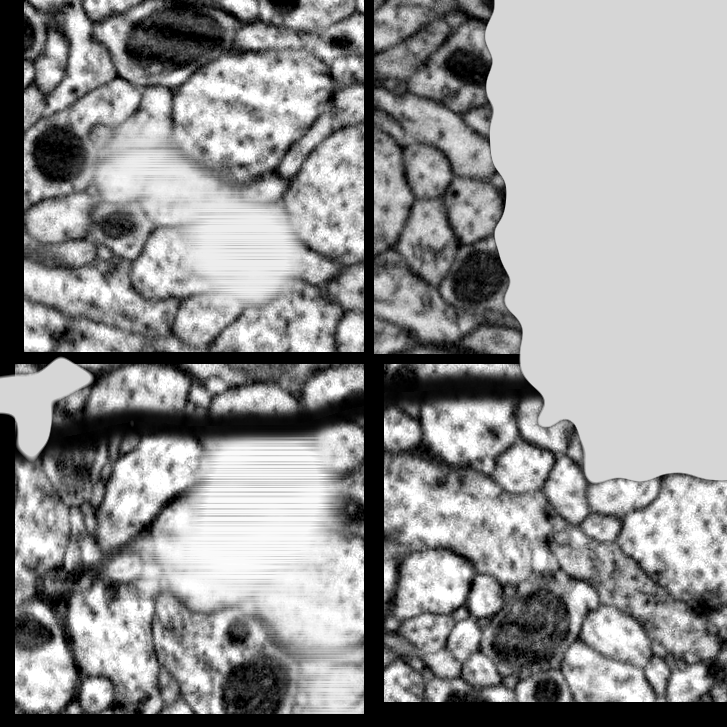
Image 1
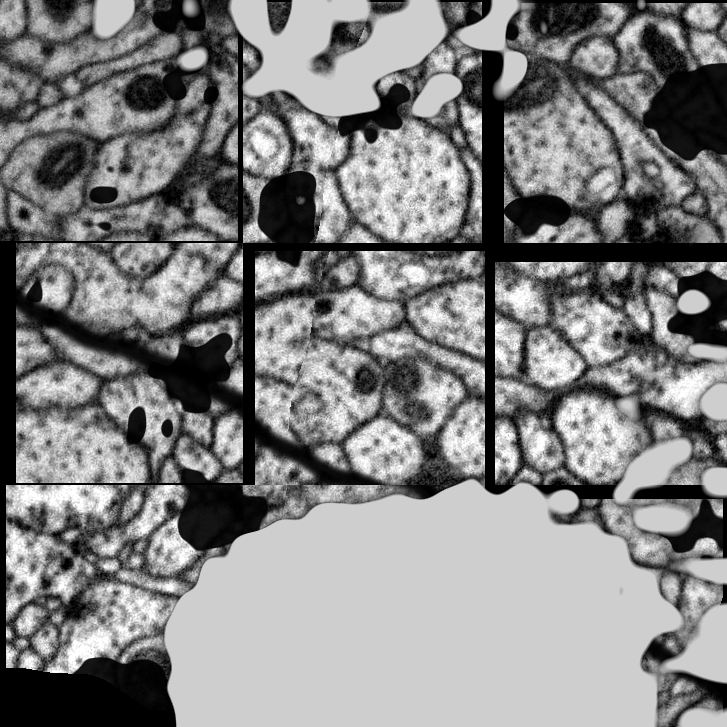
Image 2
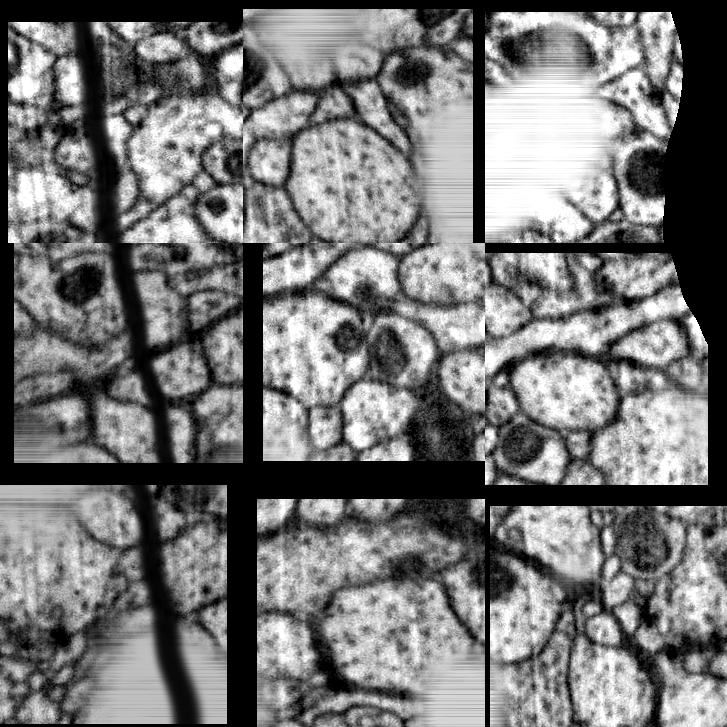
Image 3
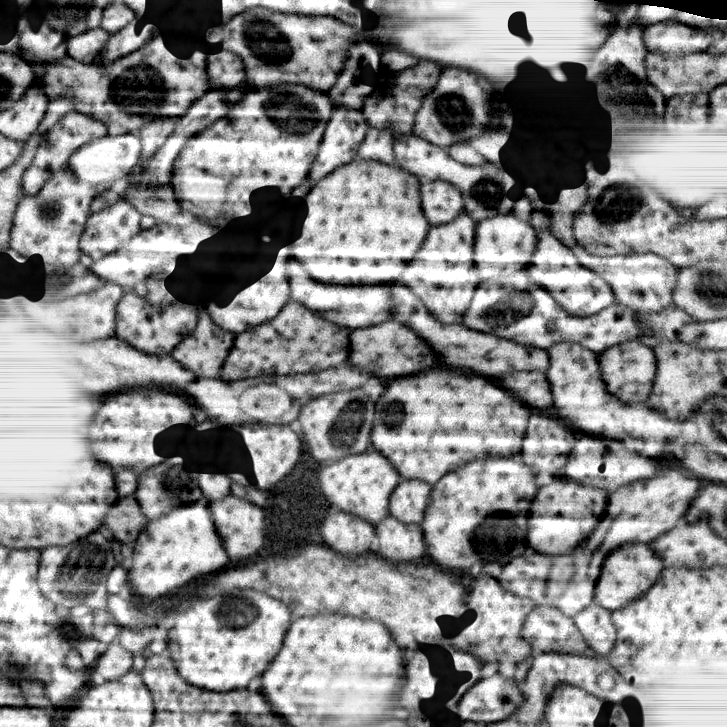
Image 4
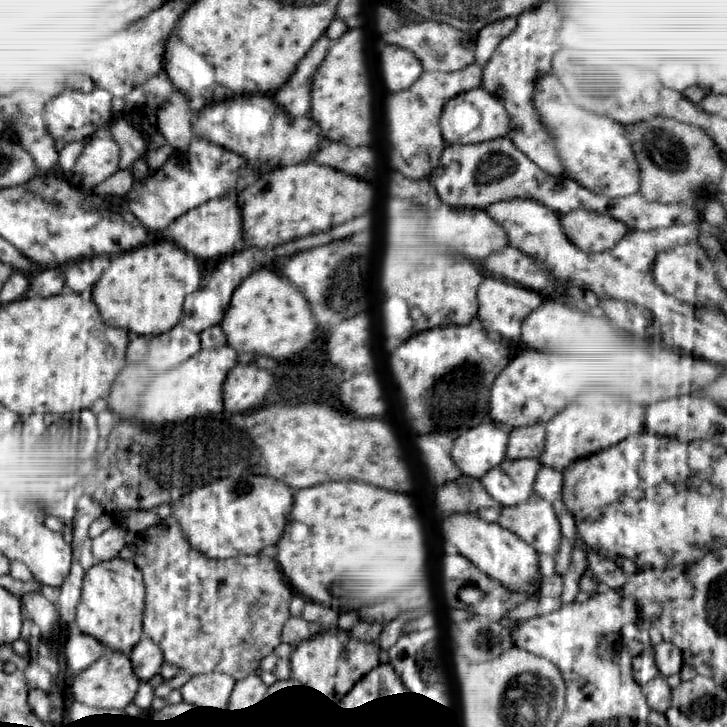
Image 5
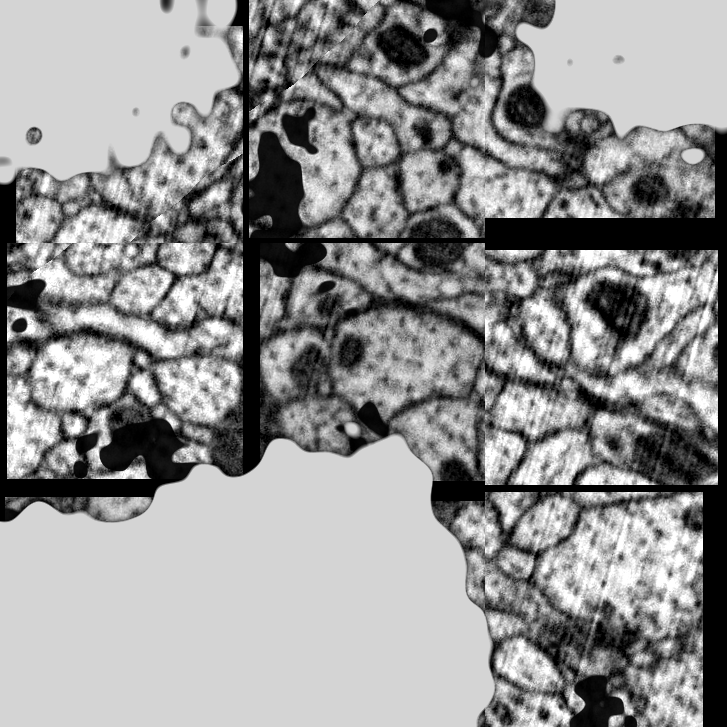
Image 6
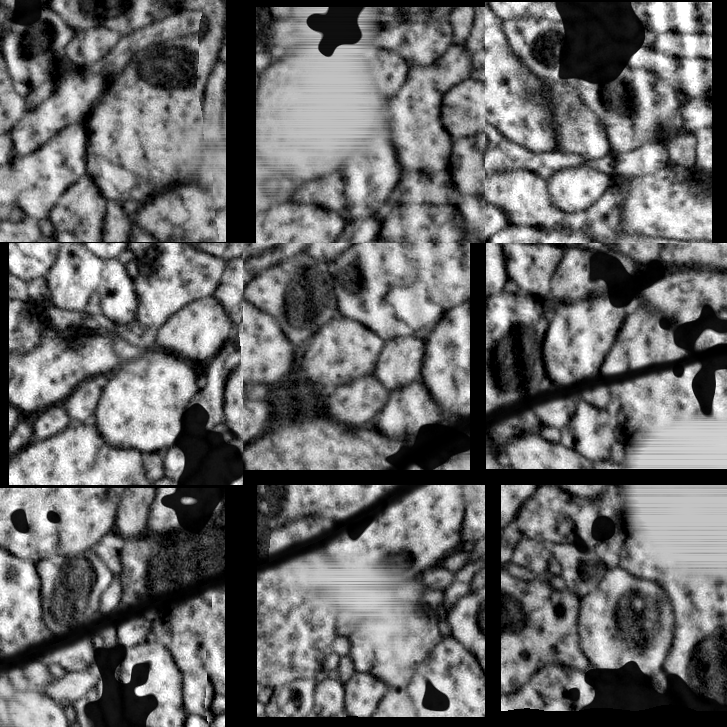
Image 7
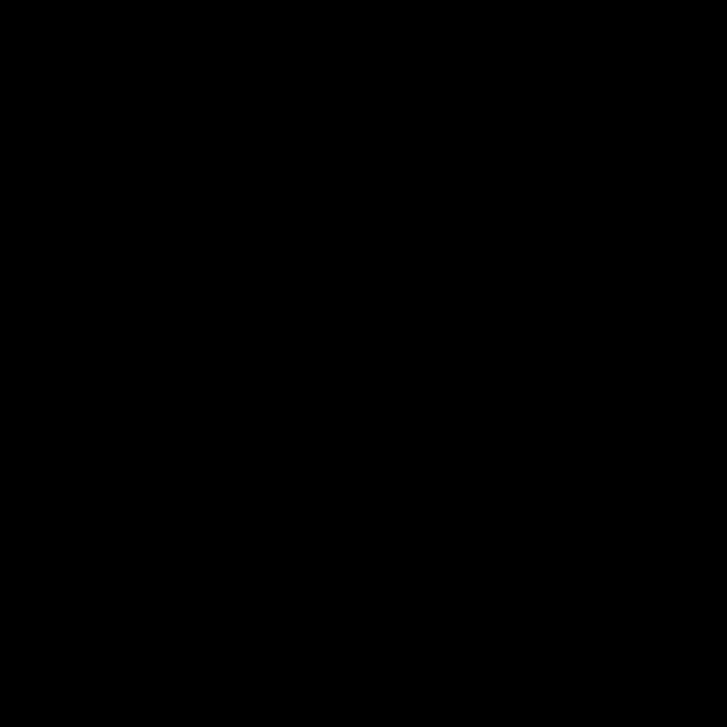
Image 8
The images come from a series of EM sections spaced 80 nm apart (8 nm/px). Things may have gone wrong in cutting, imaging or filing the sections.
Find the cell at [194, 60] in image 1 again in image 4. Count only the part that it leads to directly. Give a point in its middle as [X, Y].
[163, 79]

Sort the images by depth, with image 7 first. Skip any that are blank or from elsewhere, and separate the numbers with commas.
7, 5, 2, 4, 3, 6, 1

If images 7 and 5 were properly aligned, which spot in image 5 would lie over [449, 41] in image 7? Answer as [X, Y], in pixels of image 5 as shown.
[476, 47]

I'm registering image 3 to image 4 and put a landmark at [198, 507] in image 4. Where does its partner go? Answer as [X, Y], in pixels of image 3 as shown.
[500, 466]

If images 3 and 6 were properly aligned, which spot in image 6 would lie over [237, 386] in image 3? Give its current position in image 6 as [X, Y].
[451, 391]

